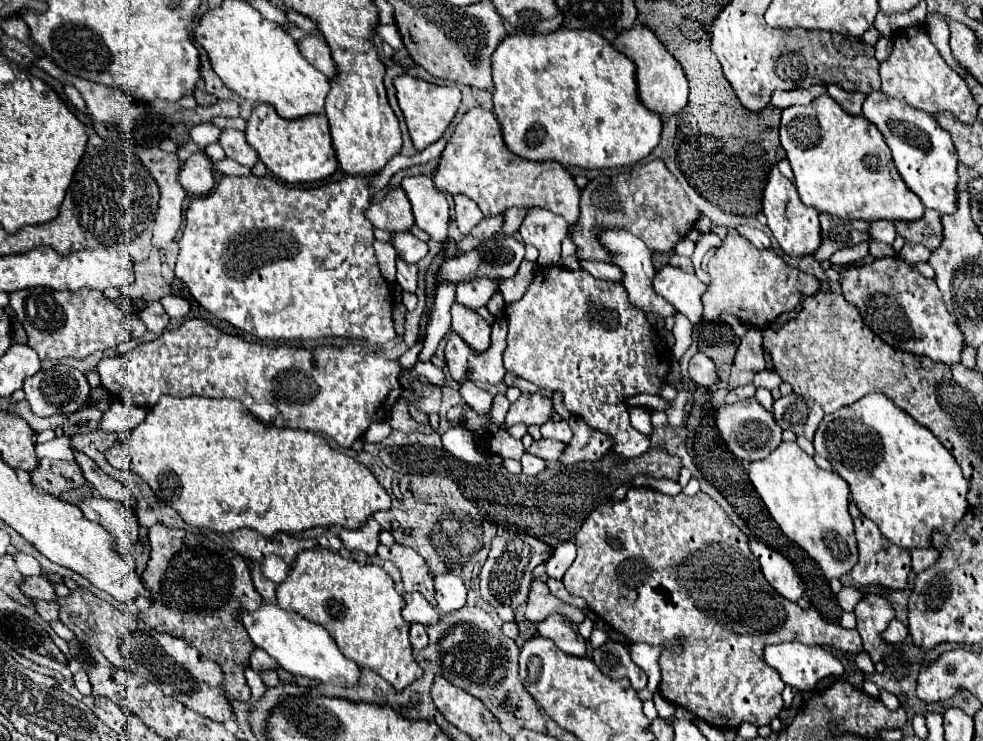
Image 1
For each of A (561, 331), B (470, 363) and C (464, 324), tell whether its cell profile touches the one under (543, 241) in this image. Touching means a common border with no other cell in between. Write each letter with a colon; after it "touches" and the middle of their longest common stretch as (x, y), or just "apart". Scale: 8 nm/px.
A: touches (548, 266)
B: apart
C: apart

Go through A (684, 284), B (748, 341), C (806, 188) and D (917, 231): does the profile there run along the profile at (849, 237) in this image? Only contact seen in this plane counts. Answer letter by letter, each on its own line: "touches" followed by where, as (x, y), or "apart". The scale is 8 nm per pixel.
A: apart
B: apart
C: touches (835, 214)
D: apart

